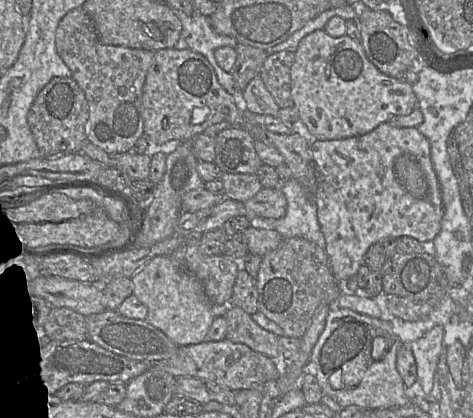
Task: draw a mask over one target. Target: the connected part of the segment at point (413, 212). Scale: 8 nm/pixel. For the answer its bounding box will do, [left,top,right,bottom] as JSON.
[311,122,443,294]

